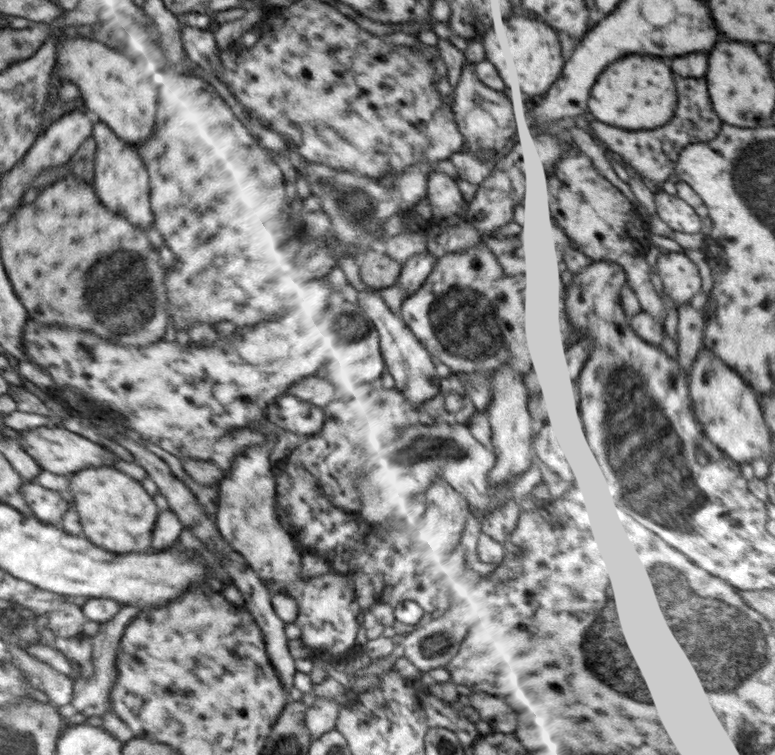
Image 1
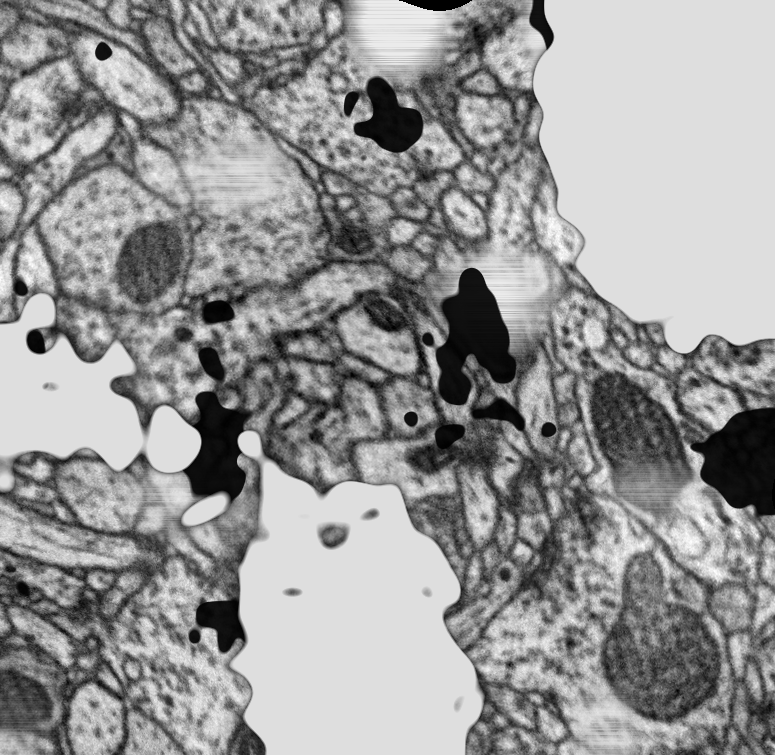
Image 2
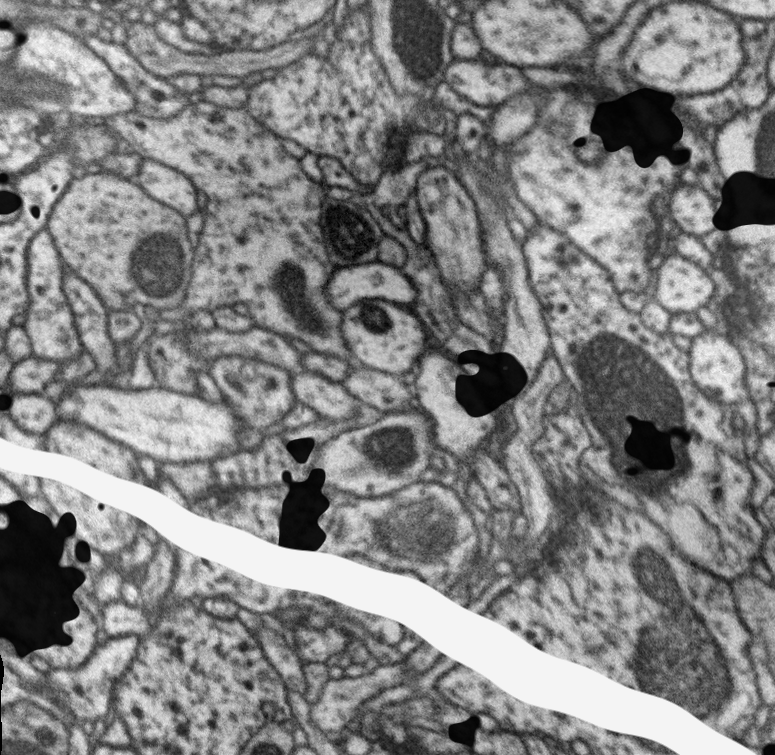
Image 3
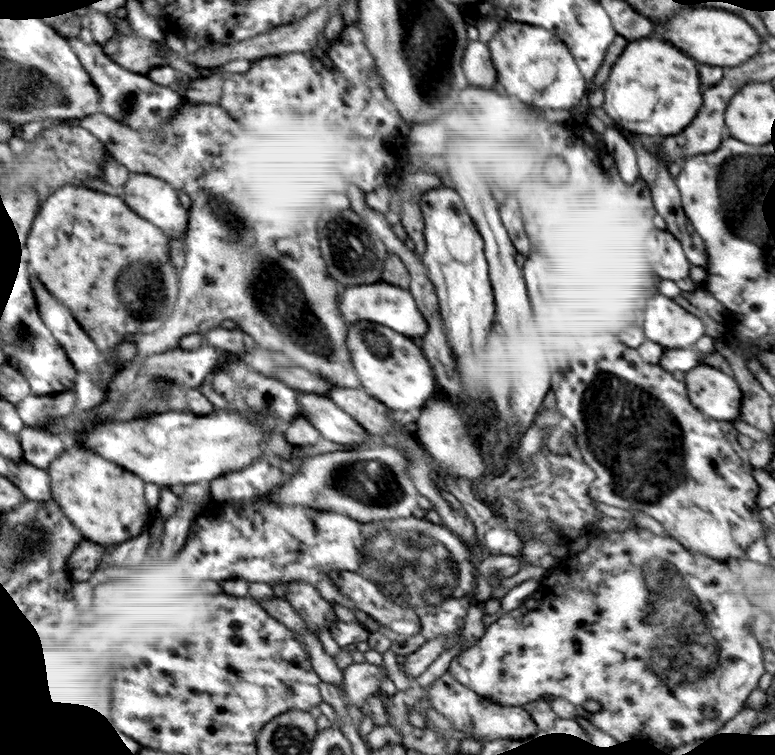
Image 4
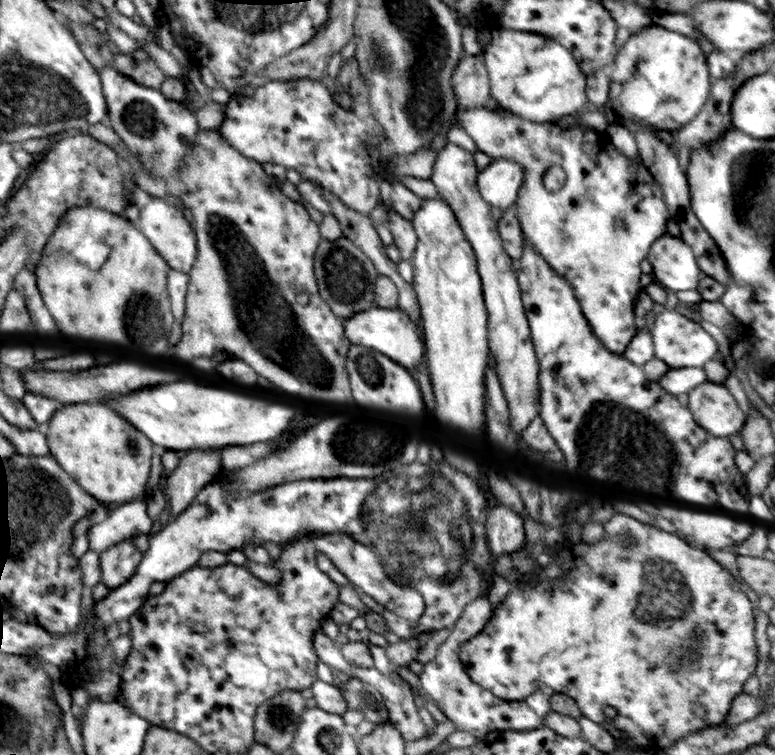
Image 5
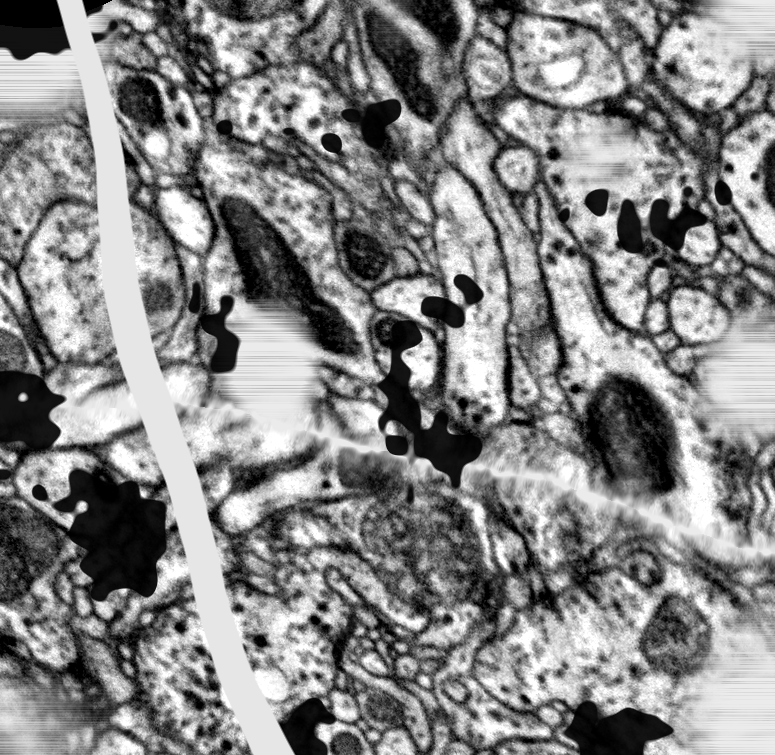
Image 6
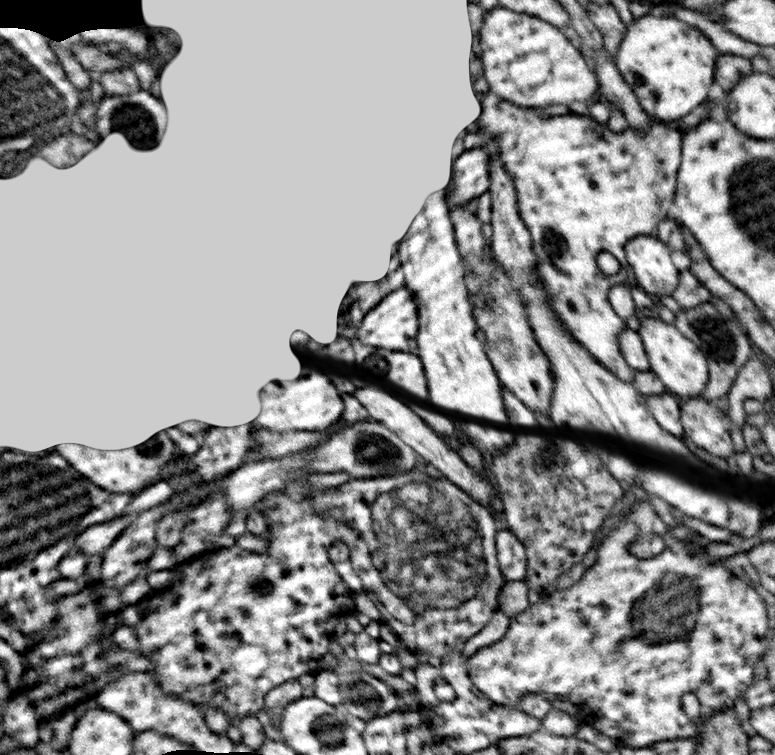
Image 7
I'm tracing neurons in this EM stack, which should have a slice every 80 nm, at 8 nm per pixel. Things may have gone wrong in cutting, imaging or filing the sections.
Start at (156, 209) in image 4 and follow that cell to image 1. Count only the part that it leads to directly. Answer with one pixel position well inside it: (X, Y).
(117, 174)

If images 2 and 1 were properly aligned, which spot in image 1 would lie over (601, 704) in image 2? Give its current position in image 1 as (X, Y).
(584, 692)

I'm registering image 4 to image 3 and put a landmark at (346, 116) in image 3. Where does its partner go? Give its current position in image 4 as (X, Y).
(340, 117)

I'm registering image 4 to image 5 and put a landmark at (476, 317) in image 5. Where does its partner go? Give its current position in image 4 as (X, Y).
(484, 300)

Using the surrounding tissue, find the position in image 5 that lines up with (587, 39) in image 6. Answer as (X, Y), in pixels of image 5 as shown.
(557, 51)

